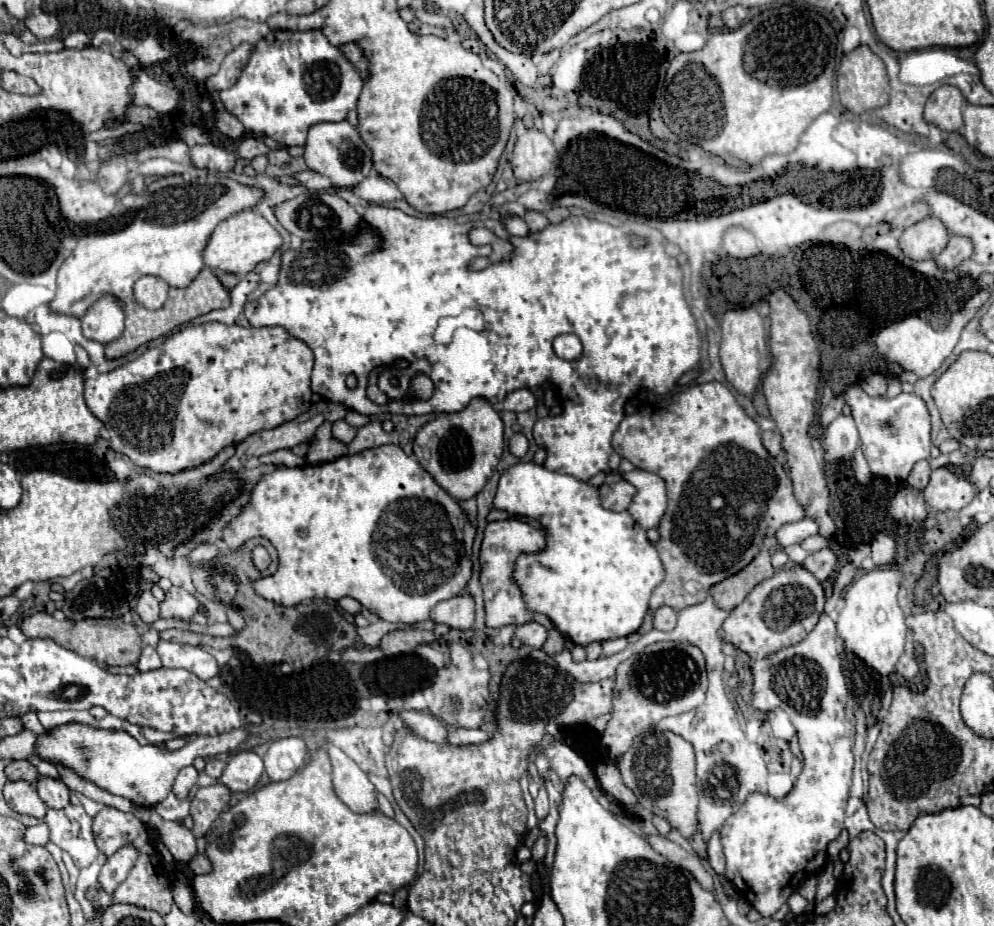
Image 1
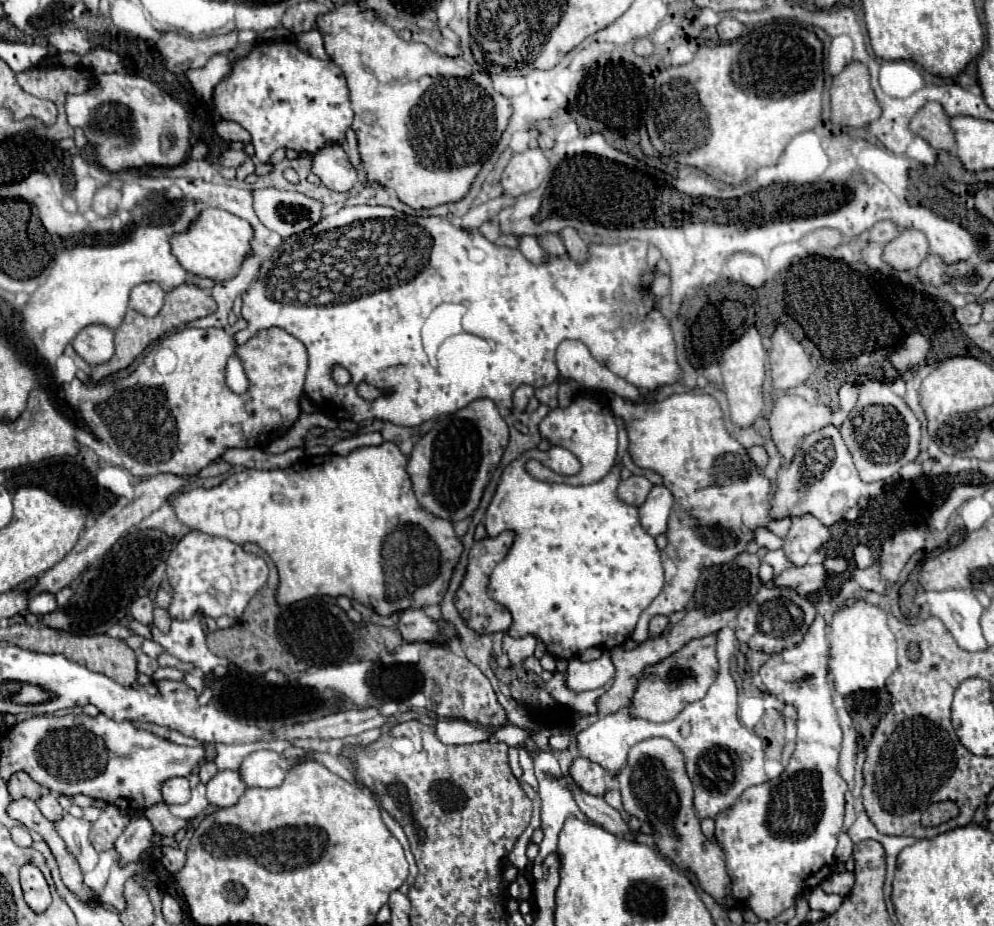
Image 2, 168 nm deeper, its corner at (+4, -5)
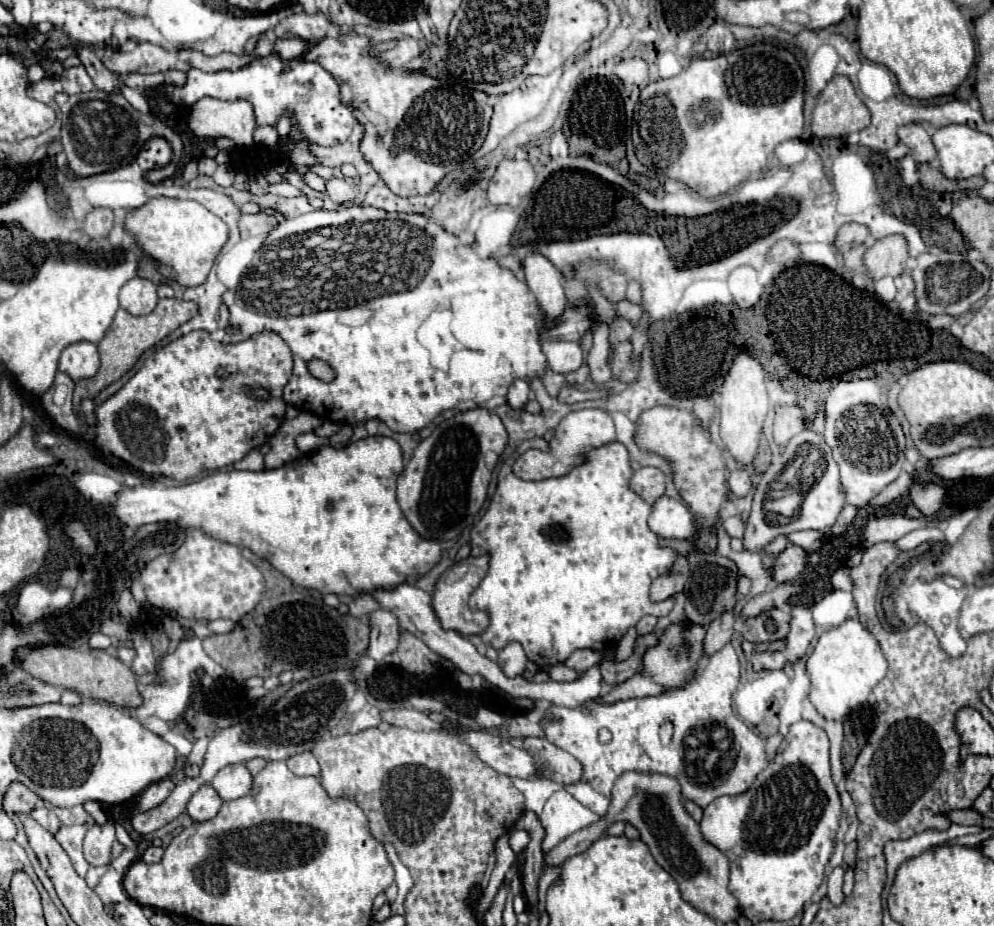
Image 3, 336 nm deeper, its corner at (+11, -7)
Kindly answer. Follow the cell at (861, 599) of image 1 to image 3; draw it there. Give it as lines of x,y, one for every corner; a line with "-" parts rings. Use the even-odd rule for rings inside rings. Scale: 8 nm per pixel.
851,618
819,636
819,642
807,660
807,672
811,676
809,698
817,712
827,720
843,720
867,702
871,690
875,690
873,686
885,678
887,662
877,646
877,640
857,618

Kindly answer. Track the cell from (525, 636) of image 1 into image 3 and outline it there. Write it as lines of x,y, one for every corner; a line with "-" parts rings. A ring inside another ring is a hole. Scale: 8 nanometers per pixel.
511,642
509,646
505,646
505,648
499,652
497,664
501,666
501,670
503,670
503,674
505,674
507,678
521,676
521,674
525,672
525,666
527,666
527,658
525,658
525,652
521,650
521,644

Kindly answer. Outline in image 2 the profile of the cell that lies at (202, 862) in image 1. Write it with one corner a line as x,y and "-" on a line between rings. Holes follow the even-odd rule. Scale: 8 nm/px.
162,848
164,856
162,856
162,864
170,870
170,872
180,872
186,864
186,854
180,848

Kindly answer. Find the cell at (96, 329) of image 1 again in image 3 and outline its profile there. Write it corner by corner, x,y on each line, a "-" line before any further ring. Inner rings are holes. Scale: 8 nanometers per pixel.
77,342
67,346
59,358
59,372
71,376
73,382
91,378
99,370
97,346
91,342

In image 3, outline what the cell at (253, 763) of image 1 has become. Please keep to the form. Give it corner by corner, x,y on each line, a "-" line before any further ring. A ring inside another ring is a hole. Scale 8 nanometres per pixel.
205,784
191,796
187,804
187,814
193,822
205,822
213,818
219,808
221,808
221,798
217,798
217,792
209,784

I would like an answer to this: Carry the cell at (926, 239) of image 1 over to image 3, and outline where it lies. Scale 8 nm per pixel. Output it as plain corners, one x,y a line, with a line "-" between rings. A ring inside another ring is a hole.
885,236
879,238
871,248
863,254
863,264
871,276
871,280
879,280
883,276
899,276
907,268
907,242
903,236

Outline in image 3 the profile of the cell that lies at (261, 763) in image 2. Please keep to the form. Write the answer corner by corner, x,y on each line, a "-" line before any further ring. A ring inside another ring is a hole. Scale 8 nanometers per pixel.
245,764
225,766
211,780
211,786
223,800
235,800
249,794
251,784
253,784
253,776
249,774
249,770
245,770

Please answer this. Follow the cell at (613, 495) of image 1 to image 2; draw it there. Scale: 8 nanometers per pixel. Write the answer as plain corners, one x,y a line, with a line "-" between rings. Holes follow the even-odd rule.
630,476
628,480
622,480
618,484
618,490
616,490
616,496
624,502
624,504
630,504
630,506
640,506
648,492
650,492
652,484
644,478
644,476

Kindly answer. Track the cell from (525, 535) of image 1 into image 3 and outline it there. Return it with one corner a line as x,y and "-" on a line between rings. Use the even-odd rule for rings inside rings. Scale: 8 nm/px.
489,556
467,558
459,564
455,564
453,568
447,568
441,574
441,578
437,580
435,590
433,590
433,610
435,610
443,630
453,630
463,636
471,636
471,634
481,634
489,626
489,616
483,612
477,612
477,626
475,626
475,610
471,610
467,604
469,596
473,594
473,590
479,586
483,576
487,574
487,564
489,564

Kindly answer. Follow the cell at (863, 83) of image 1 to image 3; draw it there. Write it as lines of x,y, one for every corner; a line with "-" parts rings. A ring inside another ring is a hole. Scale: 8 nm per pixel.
835,76
819,94
811,130
819,138
841,138
867,128
871,114
845,76

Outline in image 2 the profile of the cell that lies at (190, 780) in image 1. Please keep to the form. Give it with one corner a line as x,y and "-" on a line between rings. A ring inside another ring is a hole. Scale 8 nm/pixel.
170,778
164,782
162,796
166,804
186,804
190,800
188,778

